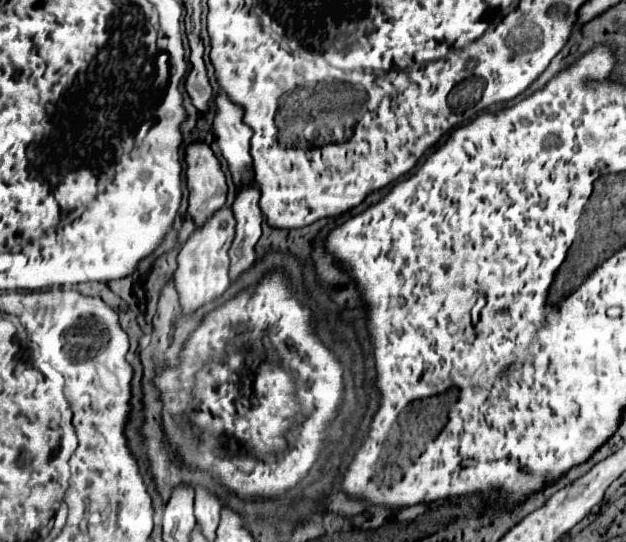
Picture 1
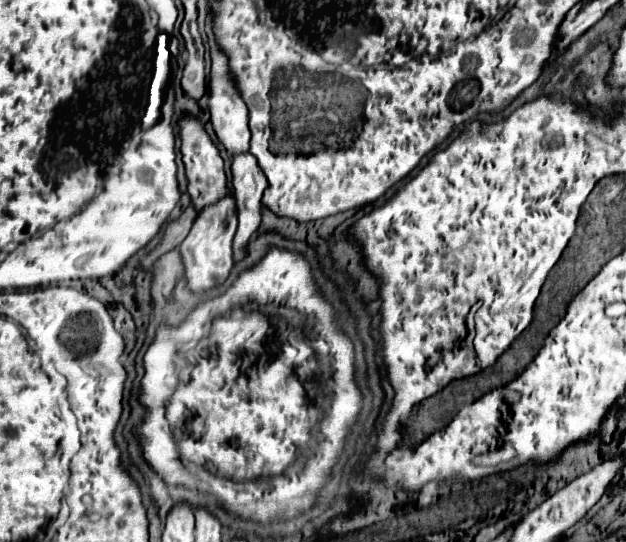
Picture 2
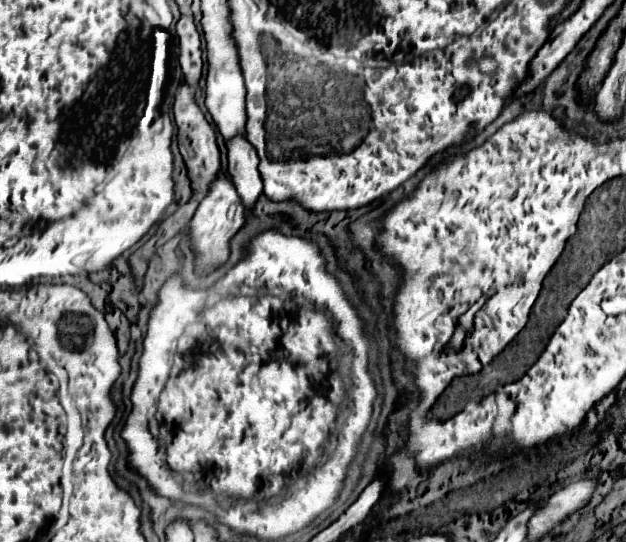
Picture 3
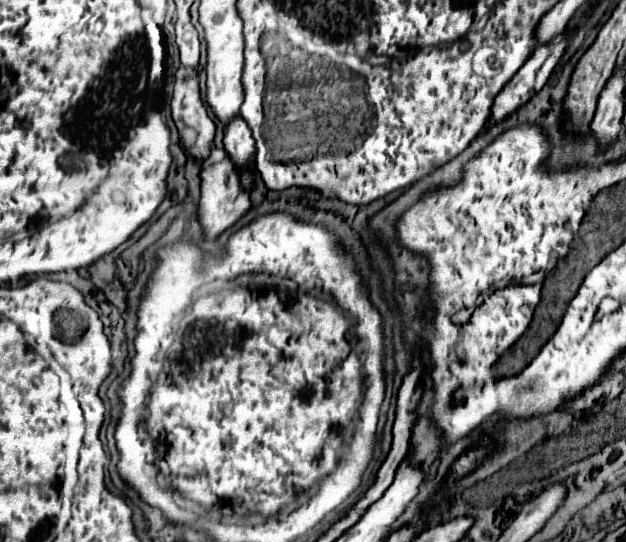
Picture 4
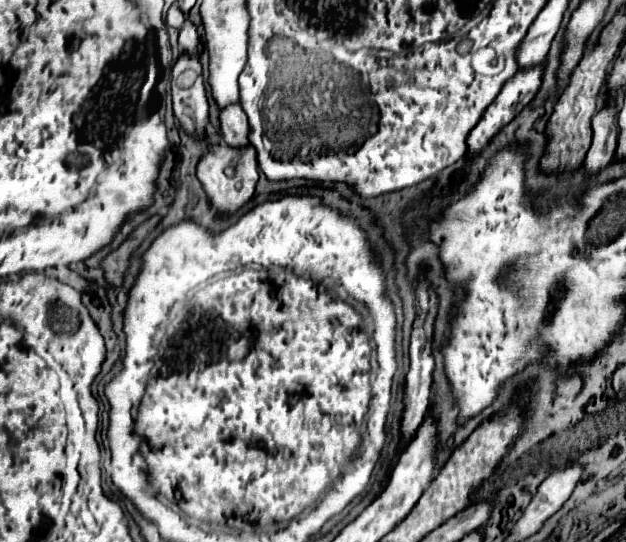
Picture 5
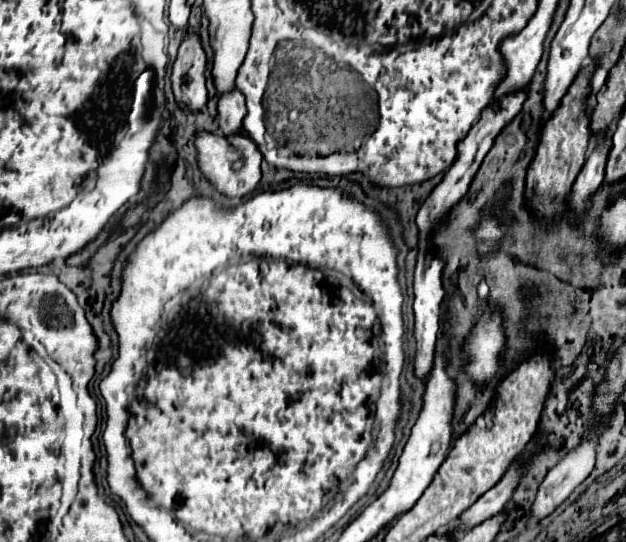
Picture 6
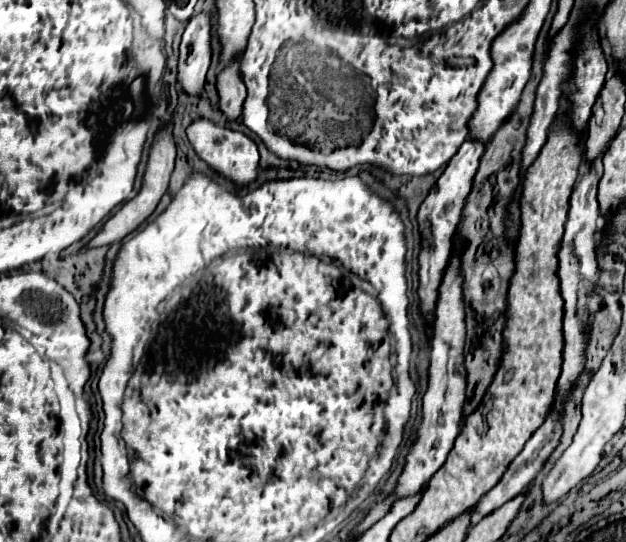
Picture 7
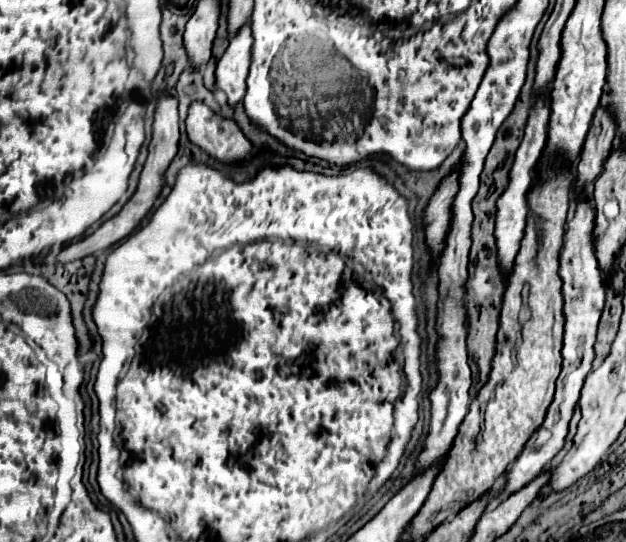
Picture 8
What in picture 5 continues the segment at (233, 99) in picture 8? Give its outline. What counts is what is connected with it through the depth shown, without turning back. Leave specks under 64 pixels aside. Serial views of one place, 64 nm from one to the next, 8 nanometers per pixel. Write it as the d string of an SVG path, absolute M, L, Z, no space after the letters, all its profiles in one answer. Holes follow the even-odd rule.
M240 104L228 106L220 112L220 124L222 124L222 138L232 148L244 148L244 144L250 144L250 126L248 120L240 108Z

